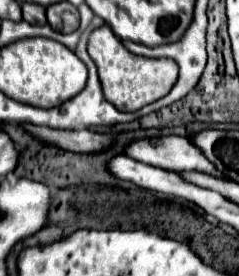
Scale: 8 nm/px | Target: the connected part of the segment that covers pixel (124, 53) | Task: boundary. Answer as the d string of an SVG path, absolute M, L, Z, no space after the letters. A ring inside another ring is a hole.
M108 25L98 27L90 33L88 53L94 59L104 89L104 97L120 111L138 111L144 105L150 105L162 99L174 87L178 79L178 65L170 59L146 59L130 53L120 39L112 33Z

